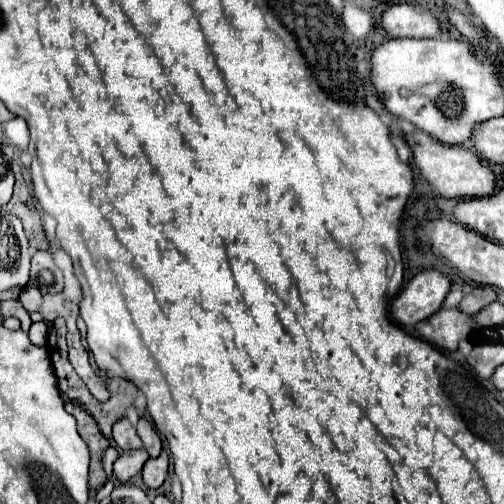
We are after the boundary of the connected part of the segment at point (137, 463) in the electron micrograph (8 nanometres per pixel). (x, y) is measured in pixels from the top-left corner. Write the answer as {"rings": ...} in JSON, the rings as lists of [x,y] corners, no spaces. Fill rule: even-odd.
{"rings":[[[141,448],[141,450],[129,450],[129,452],[121,452],[119,458],[115,460],[113,464],[113,474],[115,478],[125,484],[129,482],[133,476],[137,476],[145,464],[145,460],[149,458],[147,450]]]}

